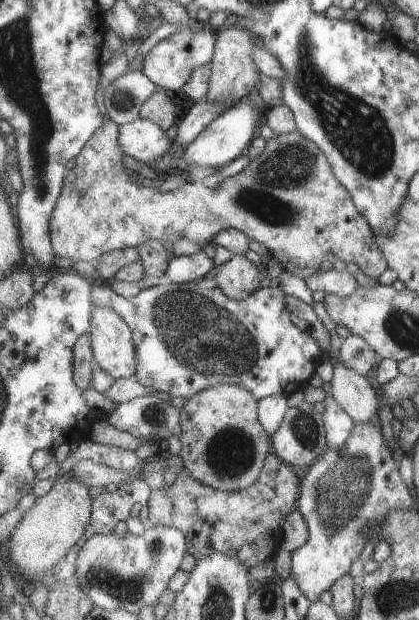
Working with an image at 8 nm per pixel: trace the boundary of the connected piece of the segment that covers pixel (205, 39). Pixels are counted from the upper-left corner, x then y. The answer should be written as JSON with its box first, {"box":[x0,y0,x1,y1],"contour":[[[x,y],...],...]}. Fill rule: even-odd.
{"box":[143,29,217,92],"contour":[[[179,29],[160,40],[144,59],[143,70],[160,88],[169,92],[181,91],[191,79],[192,72],[204,64],[211,64],[215,57],[217,34],[212,31]]]}

